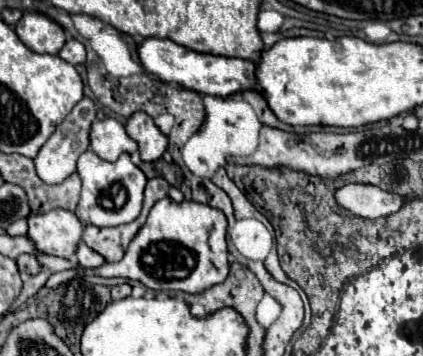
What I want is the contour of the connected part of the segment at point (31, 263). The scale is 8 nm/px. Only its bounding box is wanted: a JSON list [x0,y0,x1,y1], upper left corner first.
[18,254,42,276]

